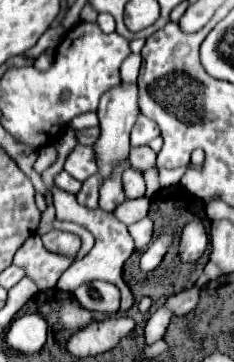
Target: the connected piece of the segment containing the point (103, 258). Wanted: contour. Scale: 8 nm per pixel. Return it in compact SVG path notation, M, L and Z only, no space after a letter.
M54 190L54 206L56 206L56 218L58 218L58 220L74 222L74 224L80 224L80 226L88 228L88 230L92 232L94 240L96 240L92 252L90 252L86 258L74 262L74 264L60 276L58 288L72 292L72 290L76 290L80 284L84 284L84 282L92 282L92 280L112 282L112 284L116 284L116 286L120 288L120 292L122 292L122 306L120 306L120 310L122 310L122 312L130 310L130 308L134 306L134 296L132 296L132 292L130 292L130 288L126 286L126 282L124 282L123 278L124 263L132 256L132 252L134 252L134 240L132 240L128 228L126 228L120 220L116 220L116 216L114 216L112 212L104 212L102 208L86 208L86 206L82 206L82 204L76 202L76 196L66 194L66 192Z

